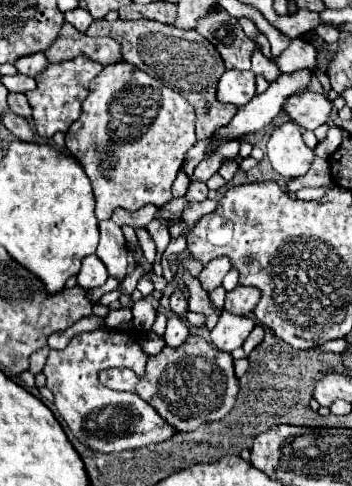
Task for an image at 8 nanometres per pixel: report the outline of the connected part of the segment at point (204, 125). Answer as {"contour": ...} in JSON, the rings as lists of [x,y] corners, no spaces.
{"contour":[[[99,19],[93,21],[85,33],[91,37],[115,39],[121,45],[121,55],[125,61],[137,65],[151,77],[157,77],[157,81],[161,81],[163,85],[177,89],[177,93],[181,93],[181,97],[185,97],[195,107],[197,139],[209,139],[217,129],[225,127],[237,113],[235,105],[221,105],[215,97],[217,81],[225,73],[225,65],[217,49],[213,49],[213,45],[197,31],[173,29],[171,25],[151,19],[137,19],[137,21],[117,19],[113,23]]]}

